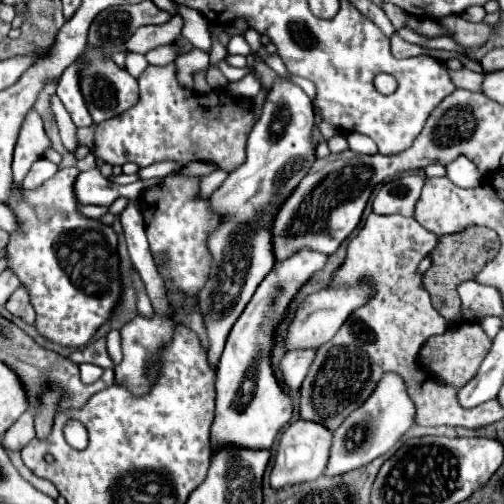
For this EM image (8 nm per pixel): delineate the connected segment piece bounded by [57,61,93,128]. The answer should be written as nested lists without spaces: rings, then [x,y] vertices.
[[[75,61],[71,63],[61,79],[59,79],[59,87],[57,87],[57,97],[63,101],[65,109],[69,111],[71,119],[76,127],[88,127],[93,123],[91,115],[89,115],[89,109],[87,109],[87,103],[81,95],[81,87],[79,87],[79,81],[81,81],[81,63]]]

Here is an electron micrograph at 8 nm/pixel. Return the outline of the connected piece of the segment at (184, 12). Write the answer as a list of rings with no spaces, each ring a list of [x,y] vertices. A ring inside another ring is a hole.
[[[179,5],[179,15],[185,19],[185,35],[189,37],[189,41],[197,49],[201,49],[209,55],[211,53],[211,37],[207,31],[205,17],[195,13],[195,9],[183,9],[181,5]]]

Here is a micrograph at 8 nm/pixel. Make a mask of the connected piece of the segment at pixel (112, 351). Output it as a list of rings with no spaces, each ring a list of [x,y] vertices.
[[[113,330],[107,335],[107,351],[115,364],[122,361],[121,337],[118,330]]]

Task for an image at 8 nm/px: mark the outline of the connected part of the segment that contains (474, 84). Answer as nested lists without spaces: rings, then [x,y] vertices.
[[[464,67],[460,71],[450,70],[449,75],[456,88],[467,89],[472,92],[482,92],[483,73],[475,73]]]

